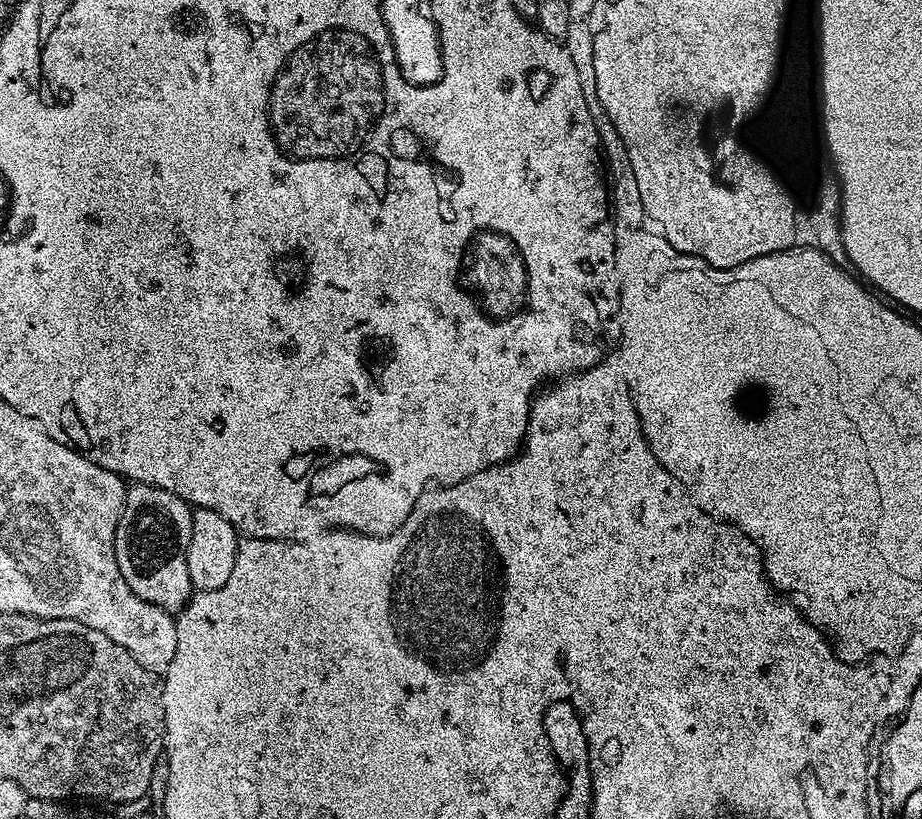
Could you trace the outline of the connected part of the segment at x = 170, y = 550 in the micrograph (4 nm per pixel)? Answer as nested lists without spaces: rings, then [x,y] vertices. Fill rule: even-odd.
[[[129,483],[124,493],[124,509],[116,531],[116,557],[118,570],[126,578],[126,586],[146,602],[162,606],[173,614],[180,611],[194,589],[190,582],[190,570],[186,570],[186,546],[190,546],[190,526],[192,525],[192,508],[182,498],[149,484]]]

